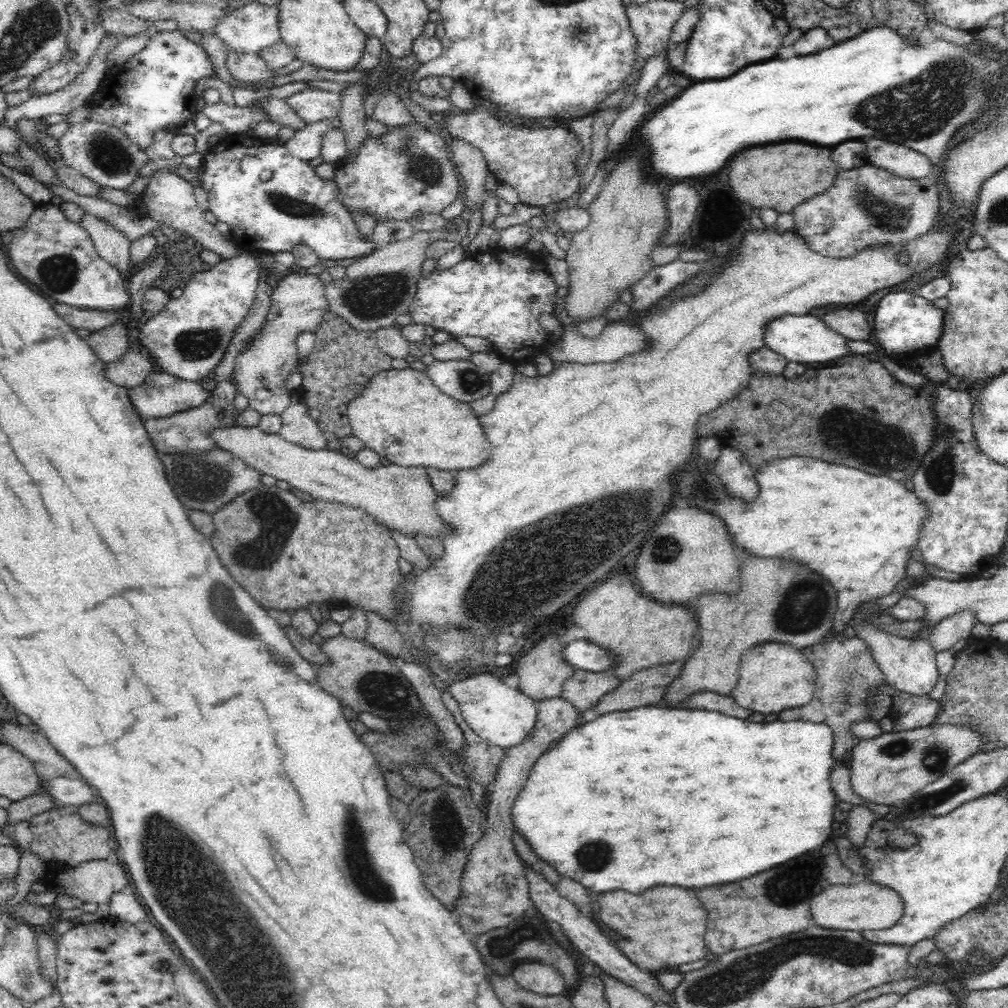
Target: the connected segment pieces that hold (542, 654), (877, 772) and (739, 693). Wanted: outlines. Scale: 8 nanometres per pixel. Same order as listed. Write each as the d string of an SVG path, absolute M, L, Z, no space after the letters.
M552 636L530 650L524 658L520 658L520 685L517 690L537 704L546 699L561 697L564 683L575 672L574 667L564 659L564 646Z
M932 723L920 729L883 732L876 738L860 739L850 749L852 792L866 804L892 807L948 774L956 765L976 754L982 744L984 739L980 731L952 723Z
M761 643L743 654L732 698L740 706L768 716L809 704L816 691L816 669L808 657L794 645Z

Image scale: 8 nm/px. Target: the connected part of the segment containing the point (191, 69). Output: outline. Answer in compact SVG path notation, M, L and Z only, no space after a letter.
M179 30L158 31L142 50L127 58L124 63L110 68L100 88L82 104L82 108L88 111L85 120L92 119L116 126L127 132L132 144L139 144L142 150L151 153L157 132L170 131L170 126L182 126L193 117L190 103L196 97L196 82L210 76L212 71L212 63L208 55L203 53L200 44L187 40Z

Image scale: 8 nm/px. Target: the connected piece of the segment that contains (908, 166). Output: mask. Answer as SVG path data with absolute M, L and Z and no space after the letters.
M876 138L864 141L868 163L876 165L897 177L921 179L930 174L932 161L924 153Z

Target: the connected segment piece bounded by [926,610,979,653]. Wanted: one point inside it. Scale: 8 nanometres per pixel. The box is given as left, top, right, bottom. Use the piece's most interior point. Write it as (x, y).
(944, 635)

